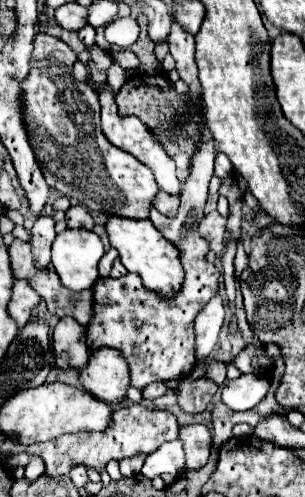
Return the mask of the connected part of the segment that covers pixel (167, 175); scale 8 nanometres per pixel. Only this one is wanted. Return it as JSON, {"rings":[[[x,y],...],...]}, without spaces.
{"rings":[[[88,78],[86,84],[90,84],[98,92],[98,96],[100,96],[100,104],[102,104],[102,132],[108,138],[108,142],[112,142],[120,150],[126,150],[128,154],[136,156],[144,166],[148,166],[154,172],[160,190],[170,192],[170,194],[178,194],[180,188],[182,188],[182,184],[176,178],[174,160],[164,152],[162,144],[158,144],[158,140],[154,138],[154,134],[136,116],[120,116],[118,114],[116,102],[114,102],[114,94],[112,94],[112,88],[110,88],[108,82],[106,84],[96,84],[92,78]]]}

